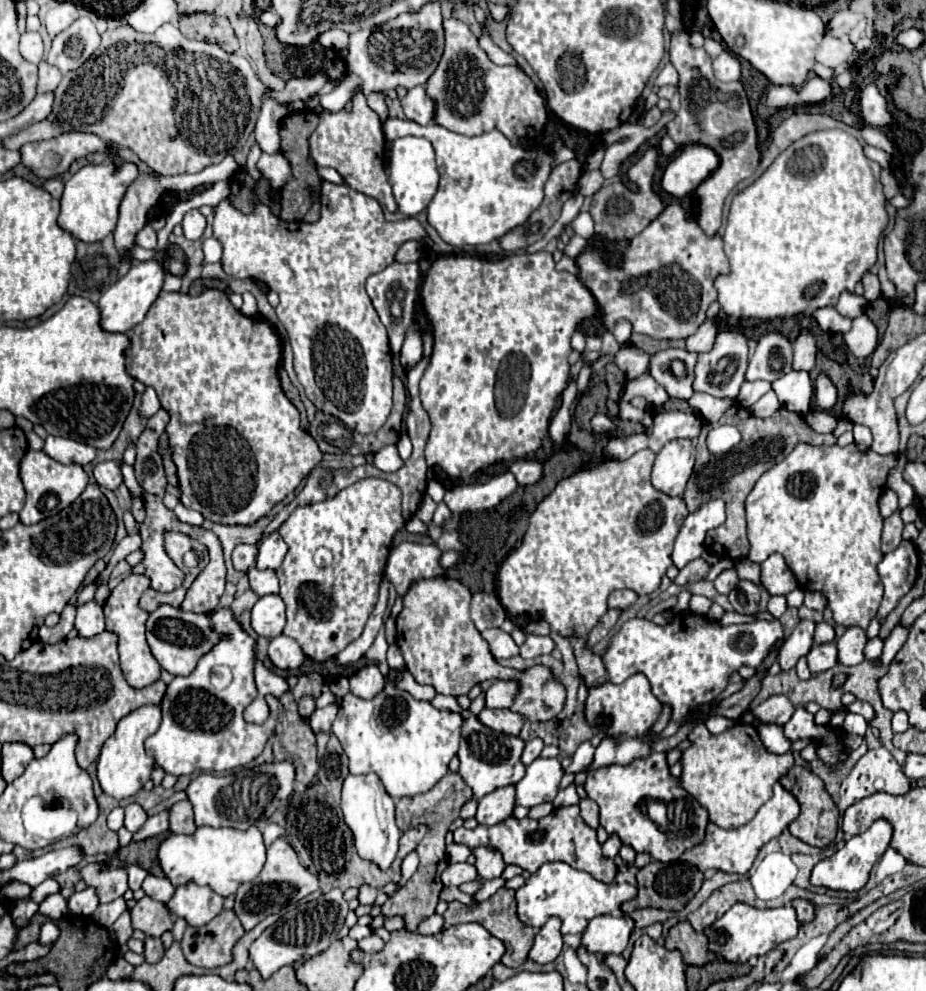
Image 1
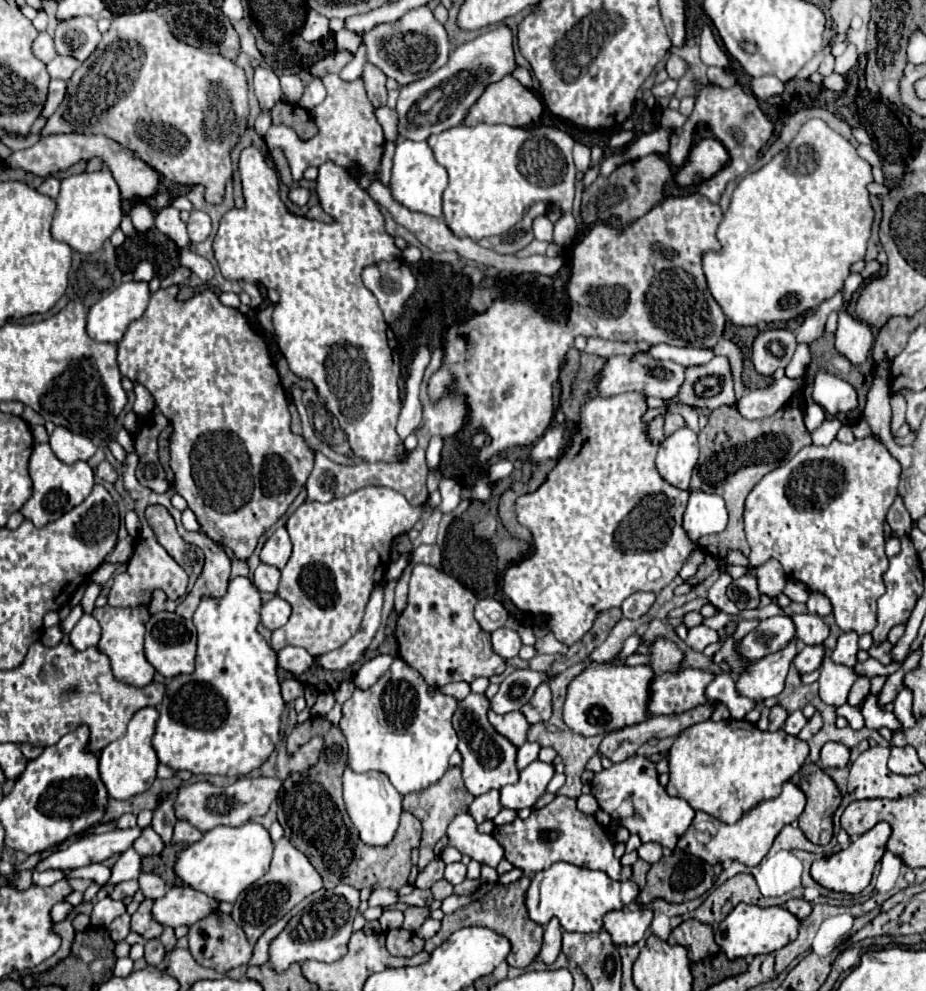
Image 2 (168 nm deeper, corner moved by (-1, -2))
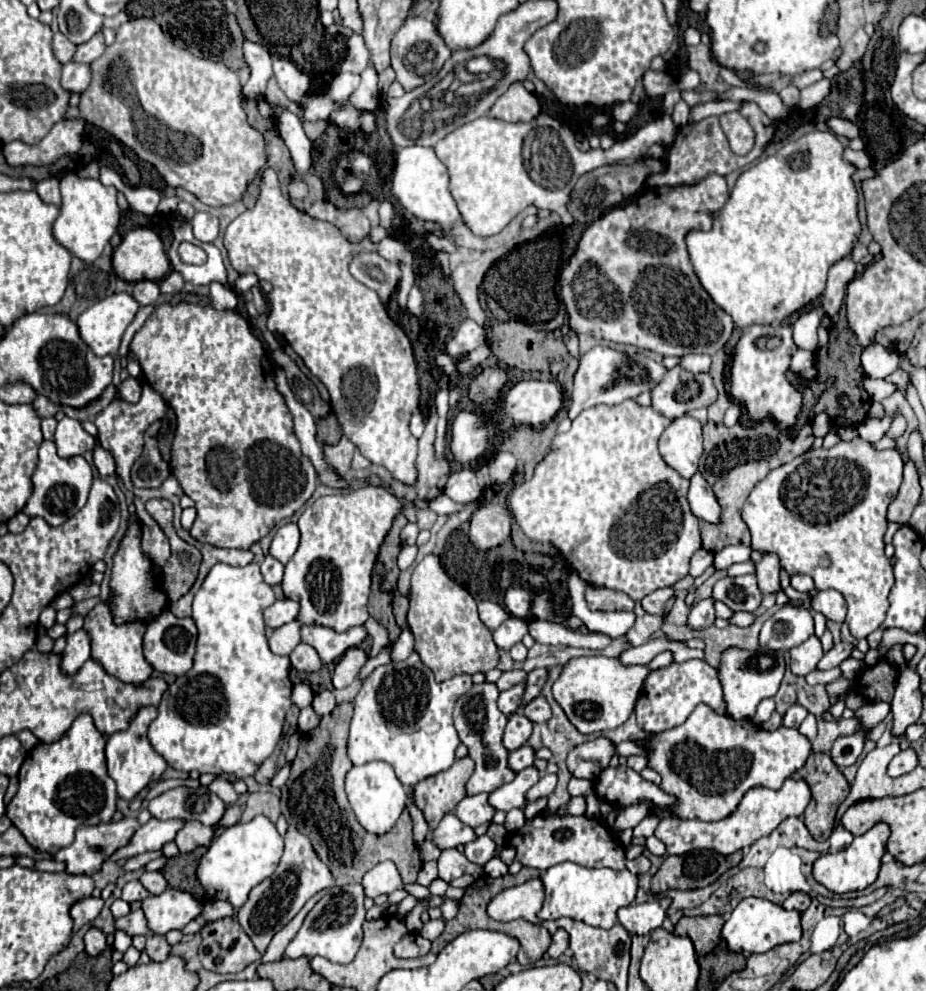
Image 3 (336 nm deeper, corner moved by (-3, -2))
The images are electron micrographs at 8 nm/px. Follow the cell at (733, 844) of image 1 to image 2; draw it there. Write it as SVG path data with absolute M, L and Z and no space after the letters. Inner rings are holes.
M785 782L783 792L777 798L761 802L757 808L749 810L733 826L723 824L711 816L705 816L703 812L697 812L695 822L683 834L683 838L677 842L677 848L687 854L699 856L701 860L707 860L707 864L723 864L727 860L737 860L745 866L757 866L761 862L761 858L769 852L769 848L771 848L773 840L777 838L777 834L781 832L781 828L791 824L793 820L797 820L799 814L803 812L803 808L805 808L805 794L791 782ZM699 824L705 826L705 840L699 840L699 834L697 834Z

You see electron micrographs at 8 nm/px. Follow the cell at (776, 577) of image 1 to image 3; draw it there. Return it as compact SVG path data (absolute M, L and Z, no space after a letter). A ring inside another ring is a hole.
M765 554L763 560L757 564L757 582L759 582L759 590L763 594L771 594L771 592L779 592L779 556L777 554Z

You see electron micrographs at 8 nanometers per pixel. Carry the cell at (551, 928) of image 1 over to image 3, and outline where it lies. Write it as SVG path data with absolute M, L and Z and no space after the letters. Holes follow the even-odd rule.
M557 930L557 932L553 934L553 942L551 942L547 954L549 954L551 958L559 958L559 956L567 950L567 946L569 946L569 934L567 934L565 930Z

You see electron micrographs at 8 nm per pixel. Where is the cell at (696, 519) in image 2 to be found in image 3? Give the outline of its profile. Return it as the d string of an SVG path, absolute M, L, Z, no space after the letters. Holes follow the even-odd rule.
M697 472L691 478L691 486L689 486L689 494L687 494L689 502L691 502L691 510L697 518L703 518L707 522L717 524L719 516L721 516L721 508L719 502L711 490L711 486L707 484L707 480L701 476L701 472Z

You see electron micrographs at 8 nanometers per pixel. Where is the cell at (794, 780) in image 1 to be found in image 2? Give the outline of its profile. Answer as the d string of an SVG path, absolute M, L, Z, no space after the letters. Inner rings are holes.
M805 762L791 782L807 796L807 806L799 816L801 832L813 844L829 844L833 838L833 814L841 804L841 794L835 782L811 762Z

